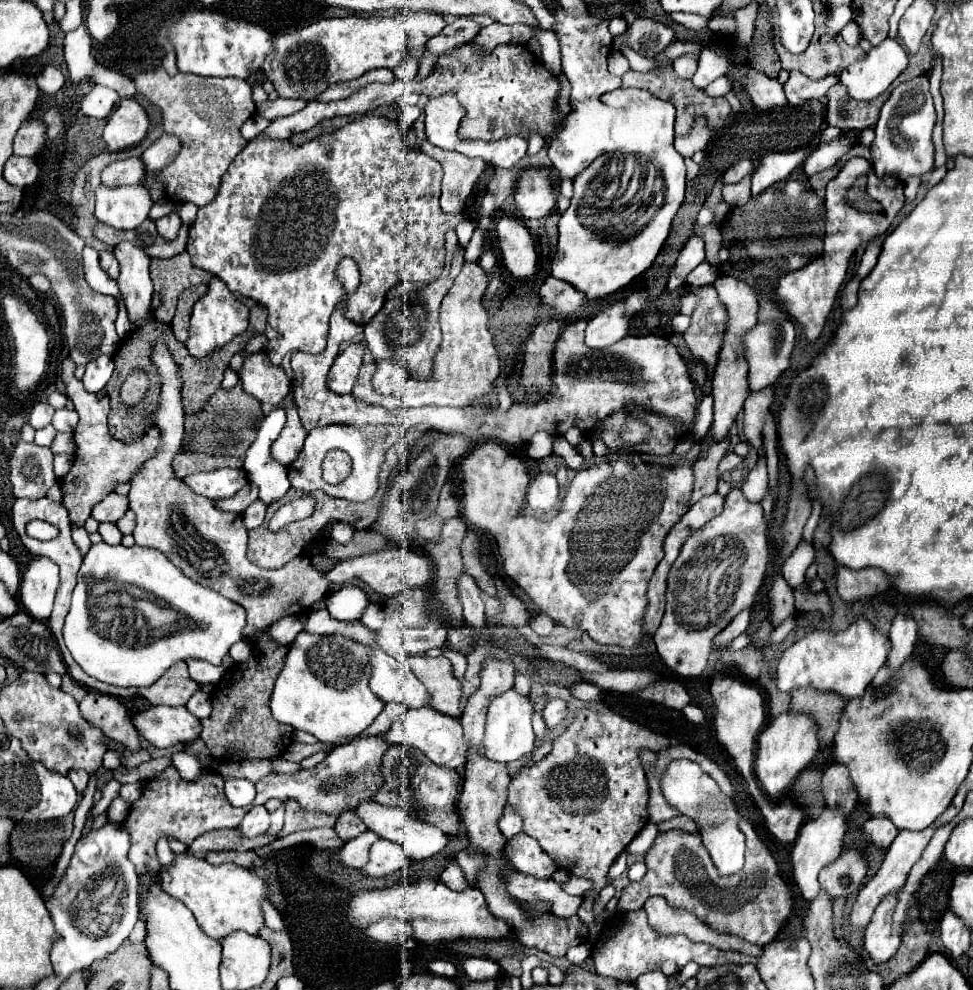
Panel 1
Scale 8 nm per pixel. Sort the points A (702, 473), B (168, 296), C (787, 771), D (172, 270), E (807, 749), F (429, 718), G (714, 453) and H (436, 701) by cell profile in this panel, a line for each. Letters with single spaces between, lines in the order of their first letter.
A G
B D
C E
F
H

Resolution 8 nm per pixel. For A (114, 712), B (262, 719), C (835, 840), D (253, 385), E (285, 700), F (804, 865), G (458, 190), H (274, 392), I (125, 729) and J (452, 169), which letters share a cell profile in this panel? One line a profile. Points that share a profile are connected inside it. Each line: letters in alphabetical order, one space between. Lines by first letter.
A I
B
C F
D H
E
G J

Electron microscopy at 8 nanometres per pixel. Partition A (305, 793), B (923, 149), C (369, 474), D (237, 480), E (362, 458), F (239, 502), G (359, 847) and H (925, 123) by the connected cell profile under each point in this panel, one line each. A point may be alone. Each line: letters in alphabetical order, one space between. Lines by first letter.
A
B H
C E
D
F
G

